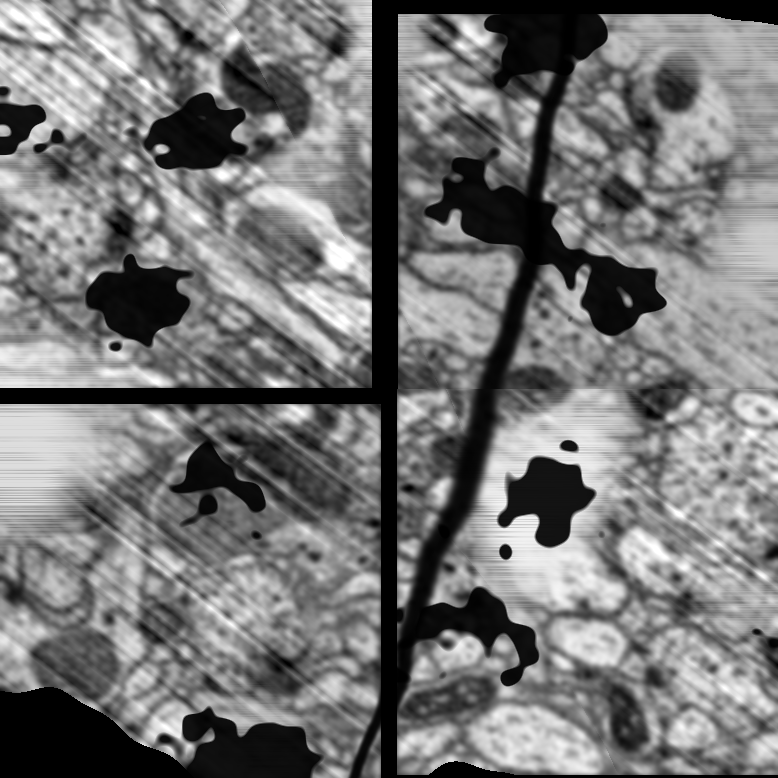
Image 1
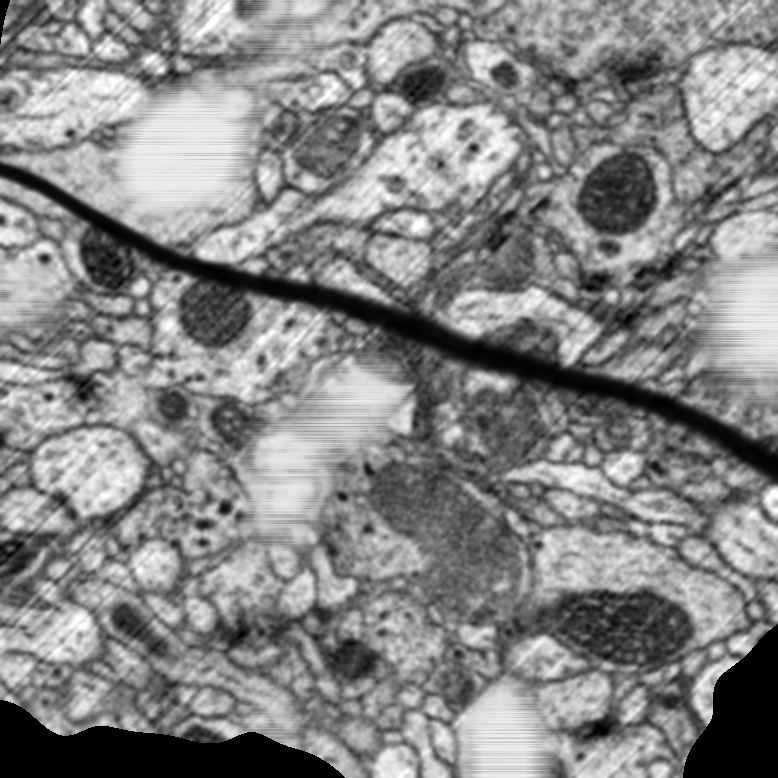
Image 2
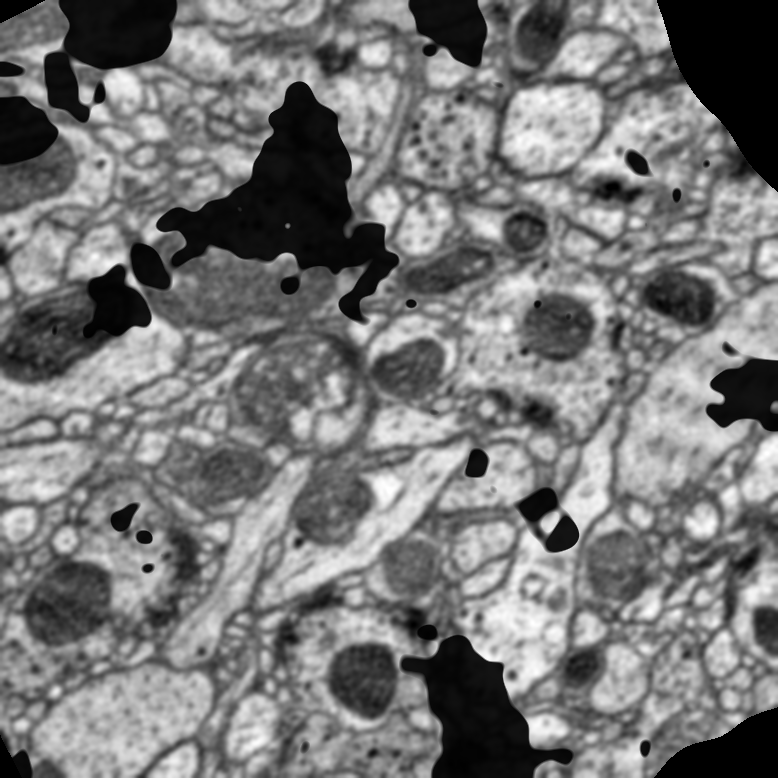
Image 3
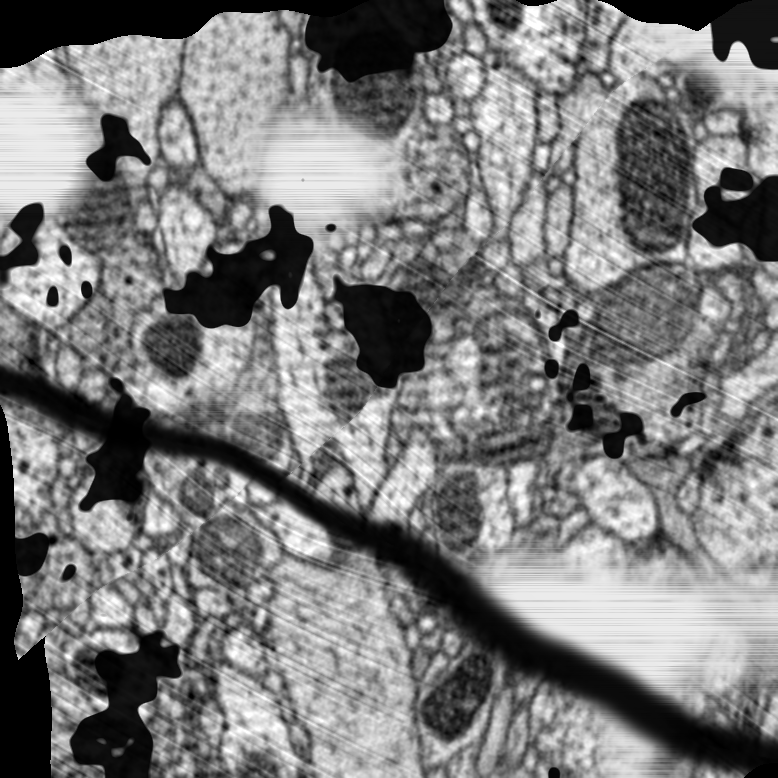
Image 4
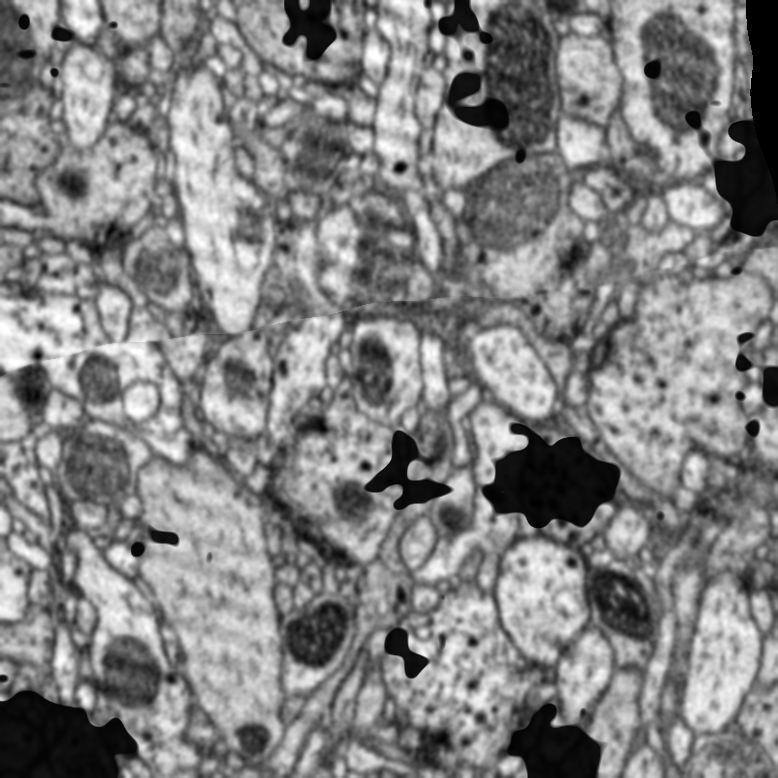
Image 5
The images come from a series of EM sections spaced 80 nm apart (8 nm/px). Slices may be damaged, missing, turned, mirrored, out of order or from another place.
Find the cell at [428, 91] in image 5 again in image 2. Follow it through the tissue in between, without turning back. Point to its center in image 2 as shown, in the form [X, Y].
[572, 507]

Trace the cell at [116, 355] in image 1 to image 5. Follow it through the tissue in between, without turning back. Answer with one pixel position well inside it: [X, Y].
[376, 51]

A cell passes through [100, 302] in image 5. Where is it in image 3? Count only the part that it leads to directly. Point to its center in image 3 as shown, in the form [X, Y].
[481, 581]

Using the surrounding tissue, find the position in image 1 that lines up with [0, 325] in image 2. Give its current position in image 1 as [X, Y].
[729, 497]

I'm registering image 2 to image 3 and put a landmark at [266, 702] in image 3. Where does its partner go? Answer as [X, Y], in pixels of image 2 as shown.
[707, 239]

